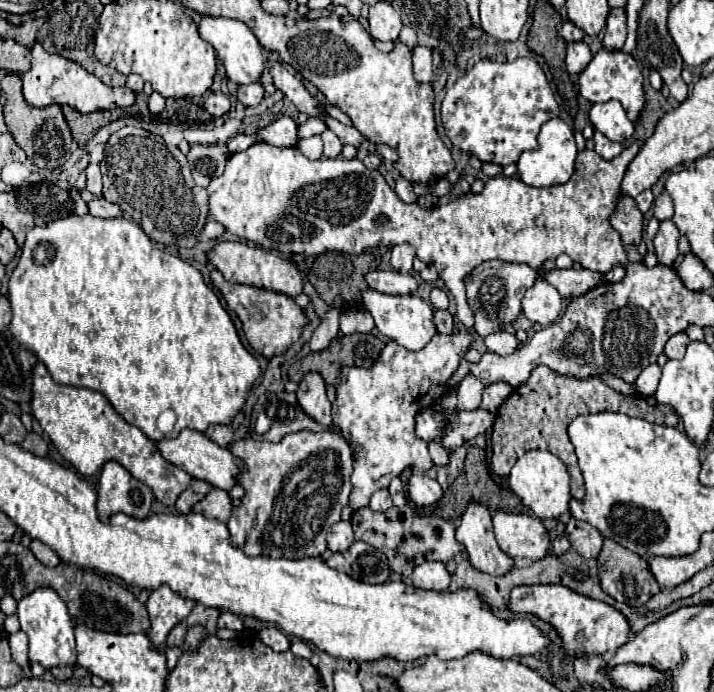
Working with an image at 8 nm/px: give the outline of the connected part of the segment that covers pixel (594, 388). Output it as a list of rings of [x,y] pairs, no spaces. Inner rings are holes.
[[[536,366],[528,378],[526,384],[520,388],[514,388],[510,398],[502,402],[502,406],[496,412],[494,420],[494,432],[491,436],[492,458],[490,469],[498,476],[508,476],[514,462],[528,450],[540,448],[556,454],[568,468],[572,486],[570,494],[576,500],[582,500],[584,496],[584,480],[582,472],[578,468],[578,460],[574,454],[574,446],[568,438],[568,424],[580,416],[580,414],[594,414],[594,412],[622,412],[628,416],[638,416],[644,418],[652,424],[664,424],[664,426],[678,426],[678,416],[676,414],[664,414],[654,406],[648,406],[644,400],[636,400],[632,396],[624,396],[612,388],[608,388],[604,382],[598,378],[586,378],[586,380],[576,380],[576,378],[566,378],[560,374],[554,374],[548,366]]]

